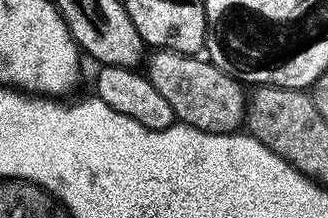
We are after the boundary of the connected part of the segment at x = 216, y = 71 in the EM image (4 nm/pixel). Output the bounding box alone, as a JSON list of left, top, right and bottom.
[145,49,247,134]

